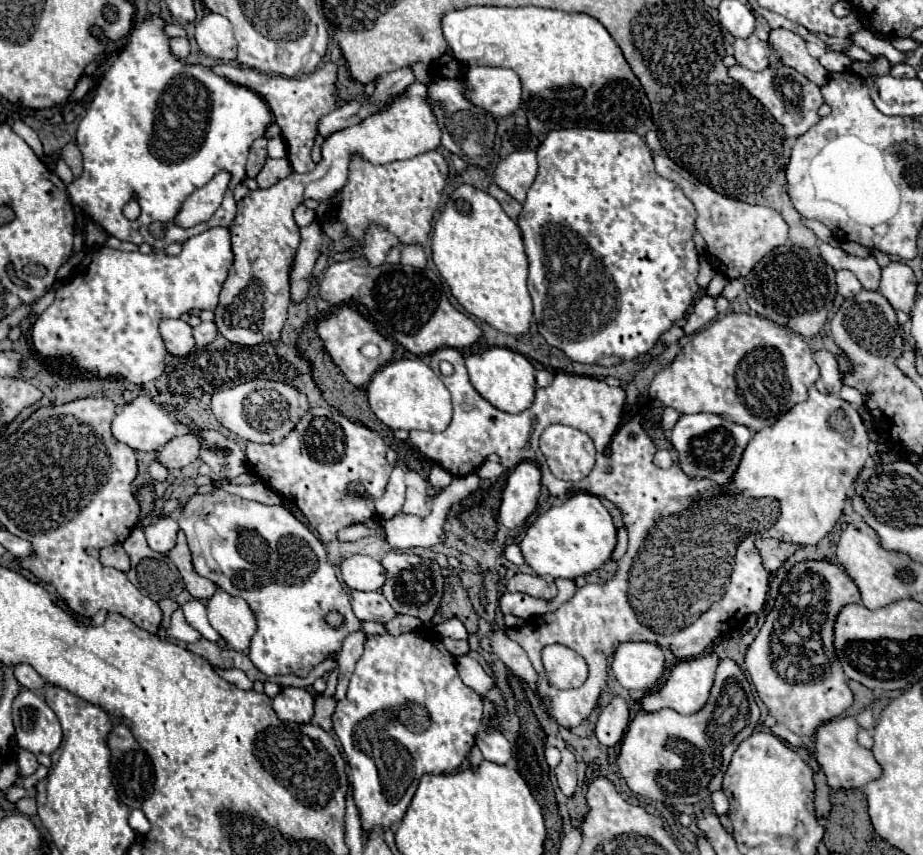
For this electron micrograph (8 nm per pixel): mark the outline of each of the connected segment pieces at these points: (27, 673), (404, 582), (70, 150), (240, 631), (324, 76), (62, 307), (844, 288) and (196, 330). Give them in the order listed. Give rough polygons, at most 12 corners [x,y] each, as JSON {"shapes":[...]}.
{"shapes":[[[15,665],[15,679],[25,689],[37,691],[45,685],[31,665]],[[419,555],[381,559],[383,597],[429,625],[443,595],[441,567]],[[65,145],[59,153],[75,179],[83,173],[83,161],[77,145]],[[221,589],[207,617],[227,647],[247,653],[257,629],[249,605]],[[217,63],[267,101],[293,171],[309,171],[319,119],[347,103],[339,67],[305,79]],[[227,227],[179,255],[99,247],[31,329],[67,373],[143,385],[161,319],[213,311]],[[837,271],[837,291],[853,299],[863,287],[851,271]],[[203,321],[193,327],[197,347],[217,337],[215,323]]]}

